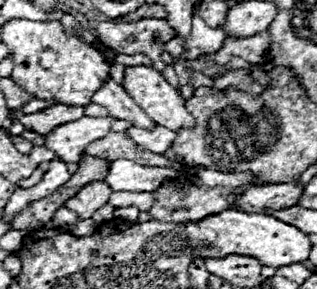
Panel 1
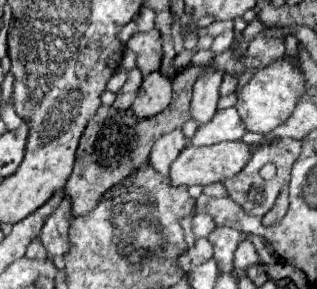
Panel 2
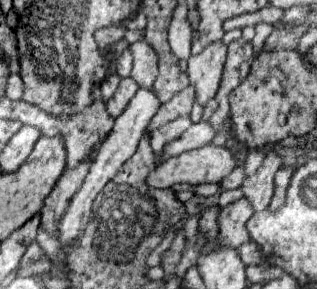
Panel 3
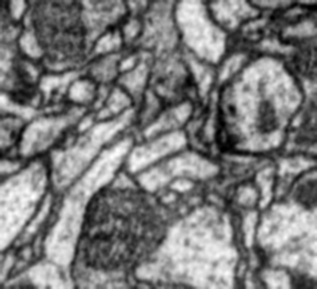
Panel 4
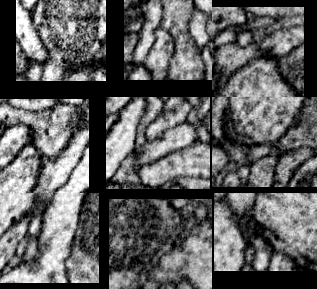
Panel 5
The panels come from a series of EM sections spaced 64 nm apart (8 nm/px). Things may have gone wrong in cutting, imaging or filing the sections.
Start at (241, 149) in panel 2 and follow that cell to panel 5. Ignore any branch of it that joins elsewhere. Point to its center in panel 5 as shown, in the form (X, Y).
(199, 160)

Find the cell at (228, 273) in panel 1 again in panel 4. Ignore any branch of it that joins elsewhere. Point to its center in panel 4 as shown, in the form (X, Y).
(42, 135)

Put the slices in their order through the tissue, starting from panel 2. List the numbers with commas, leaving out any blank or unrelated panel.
2, 1, 3, 5, 4

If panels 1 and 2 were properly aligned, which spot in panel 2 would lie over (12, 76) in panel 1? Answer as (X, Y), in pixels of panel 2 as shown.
(290, 50)

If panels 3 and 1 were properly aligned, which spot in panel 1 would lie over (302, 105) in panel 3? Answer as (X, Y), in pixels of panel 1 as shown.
(54, 39)

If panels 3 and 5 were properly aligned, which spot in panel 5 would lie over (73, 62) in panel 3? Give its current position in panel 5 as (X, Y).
(88, 46)

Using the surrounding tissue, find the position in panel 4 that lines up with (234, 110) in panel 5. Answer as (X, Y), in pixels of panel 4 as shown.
(235, 116)

